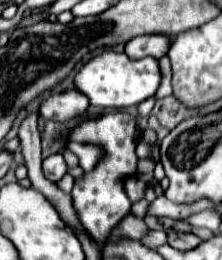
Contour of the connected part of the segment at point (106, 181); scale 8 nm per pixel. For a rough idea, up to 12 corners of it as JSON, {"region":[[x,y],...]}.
{"region":[[123,111],[85,119],[71,141],[105,159],[77,179],[73,207],[92,241],[131,211],[135,175],[141,131]]}

